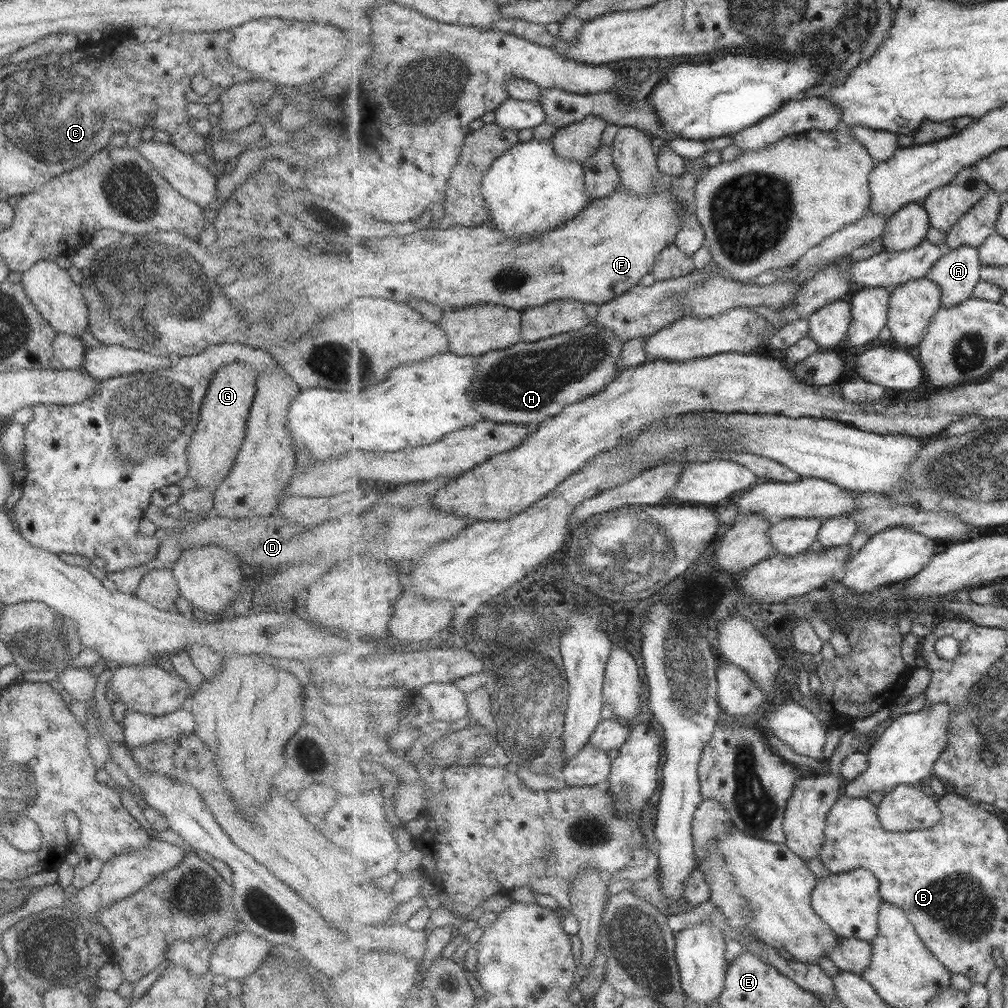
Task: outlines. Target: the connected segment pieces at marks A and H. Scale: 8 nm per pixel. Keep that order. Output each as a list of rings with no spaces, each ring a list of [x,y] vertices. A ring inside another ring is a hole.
[[[965,245],[954,251],[946,251],[927,278],[940,284],[942,306],[951,308],[973,297],[975,287],[982,280],[982,267],[978,248]]]
[[[597,322],[565,334],[552,336],[545,340],[528,343],[518,342],[503,350],[489,351],[480,357],[477,365],[476,380],[470,388],[470,397],[476,402],[476,409],[485,419],[501,424],[522,424],[536,427],[545,419],[559,414],[565,406],[585,400],[601,392],[612,383],[621,370],[616,368],[617,361],[624,349],[623,342],[612,330],[605,330]]]

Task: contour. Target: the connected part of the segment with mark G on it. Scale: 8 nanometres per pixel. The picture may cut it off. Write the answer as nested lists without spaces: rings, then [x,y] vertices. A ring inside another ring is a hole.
[[[233,361],[232,363],[224,364],[212,374],[200,406],[195,432],[190,436],[186,450],[189,470],[185,477],[192,478],[197,485],[215,488],[218,484],[223,482],[223,479],[231,470],[231,467],[236,463],[237,453],[246,435],[248,410],[253,402],[255,396],[254,392],[256,391],[255,381],[256,372],[254,368],[243,361]]]

